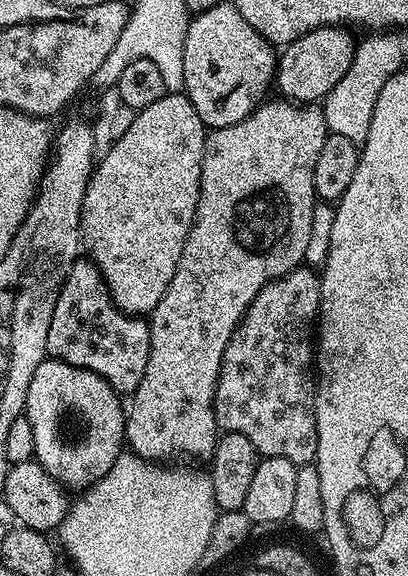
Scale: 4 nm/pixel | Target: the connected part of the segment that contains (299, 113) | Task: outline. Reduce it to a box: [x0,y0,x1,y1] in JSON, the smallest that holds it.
[124,99,328,463]

